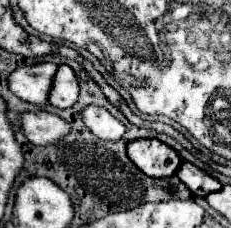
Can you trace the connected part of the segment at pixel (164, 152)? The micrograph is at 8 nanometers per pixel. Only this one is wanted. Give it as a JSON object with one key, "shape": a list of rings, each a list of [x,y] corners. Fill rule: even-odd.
{"shape":[[[140,138],[128,142],[126,154],[142,172],[154,178],[166,178],[176,174],[182,162],[174,148],[156,138]]]}

